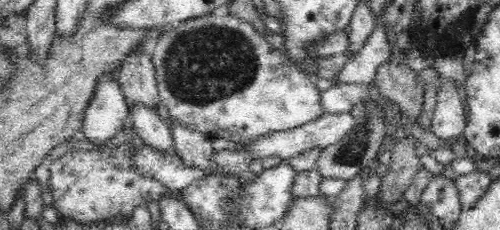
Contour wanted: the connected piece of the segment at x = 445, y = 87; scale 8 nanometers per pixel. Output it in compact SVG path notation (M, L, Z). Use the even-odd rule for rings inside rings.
M441 79L431 120L431 132L440 138L446 147L456 144L460 136L465 134L467 123L462 105L454 79Z

